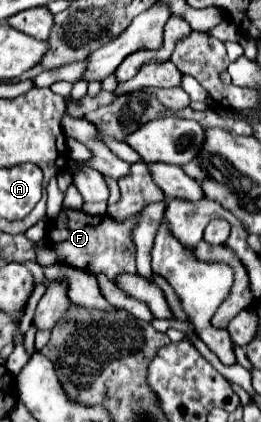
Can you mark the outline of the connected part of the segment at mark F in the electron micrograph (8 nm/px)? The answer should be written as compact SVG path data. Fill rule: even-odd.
M62 209L54 219L48 221L48 227L46 227L46 241L48 241L48 247L56 251L58 261L60 261L62 265L88 271L90 275L100 275L100 273L104 273L104 275L116 285L116 277L118 277L118 275L122 275L122 273L136 275L136 273L138 273L138 271L136 271L136 247L134 247L134 241L132 241L132 231L134 231L136 225L138 225L138 217L136 217L136 215L118 221L118 219L108 217L108 215L86 215L84 211Z

